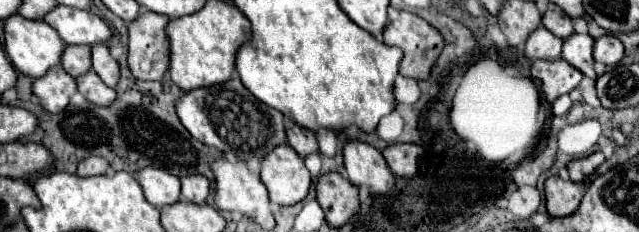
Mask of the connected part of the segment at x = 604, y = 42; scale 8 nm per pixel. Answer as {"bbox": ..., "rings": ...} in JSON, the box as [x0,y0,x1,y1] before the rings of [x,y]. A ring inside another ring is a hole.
{"bbox":[593,33,623,65],"rings":[[[611,33],[595,39],[593,59],[603,65],[617,65],[623,59],[623,43]]]}

